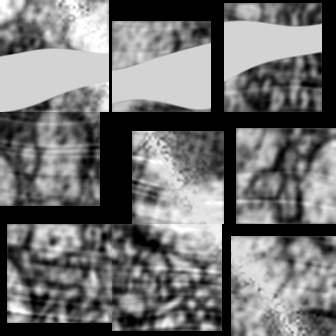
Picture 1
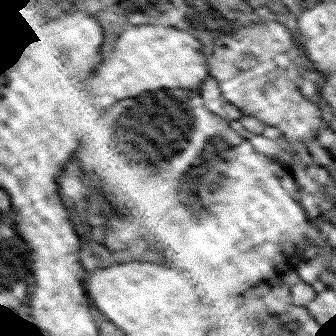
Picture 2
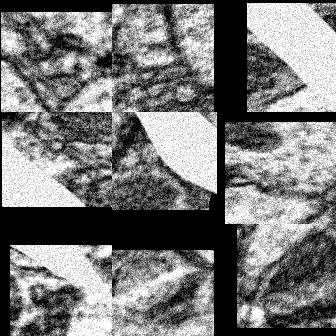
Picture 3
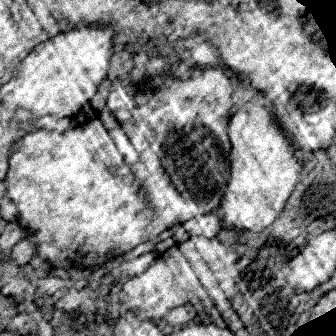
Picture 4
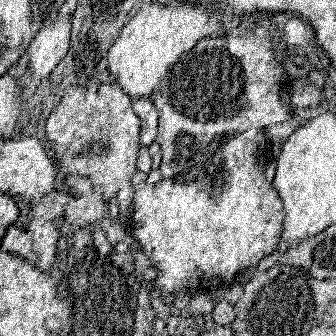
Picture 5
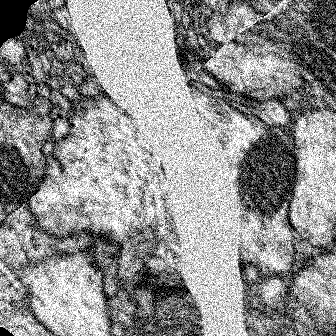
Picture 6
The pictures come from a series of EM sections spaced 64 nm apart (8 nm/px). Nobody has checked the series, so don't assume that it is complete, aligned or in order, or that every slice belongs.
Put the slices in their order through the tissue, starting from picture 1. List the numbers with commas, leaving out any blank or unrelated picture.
1, 6, 4, 2, 5, 3

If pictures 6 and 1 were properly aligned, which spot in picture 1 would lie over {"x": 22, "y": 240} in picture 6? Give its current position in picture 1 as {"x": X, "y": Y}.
{"x": 309, "y": 280}

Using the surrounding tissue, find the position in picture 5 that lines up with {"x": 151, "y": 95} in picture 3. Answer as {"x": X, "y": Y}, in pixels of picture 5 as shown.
{"x": 82, "y": 251}

